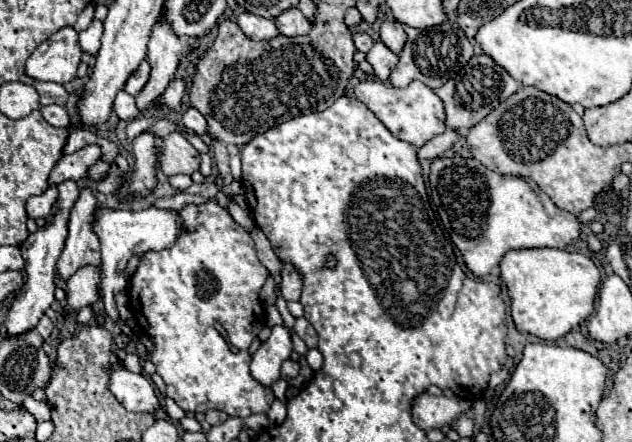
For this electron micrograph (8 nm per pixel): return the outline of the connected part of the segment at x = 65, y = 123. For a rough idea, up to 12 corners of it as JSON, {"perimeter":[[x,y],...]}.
{"perimeter":[[43,106],[41,114],[55,128],[69,128],[67,110]]}

